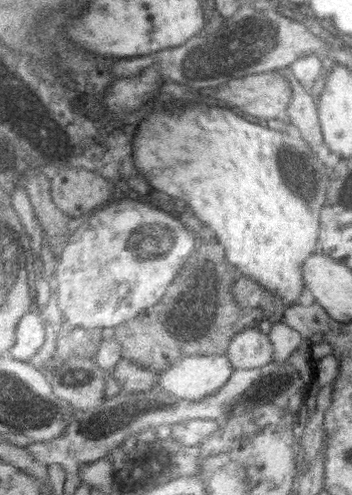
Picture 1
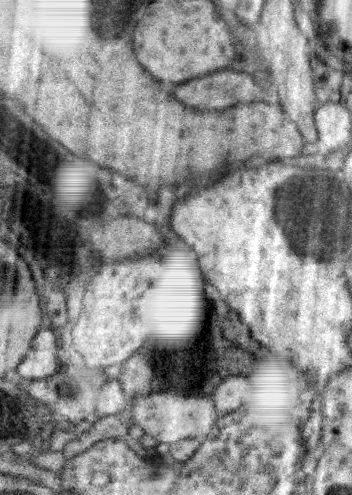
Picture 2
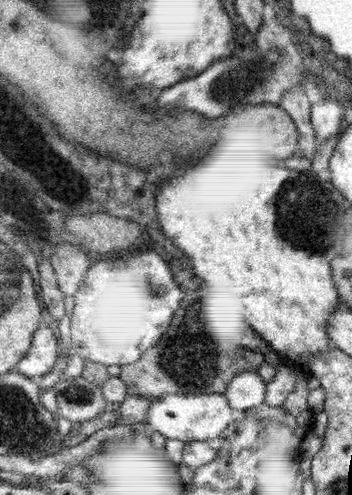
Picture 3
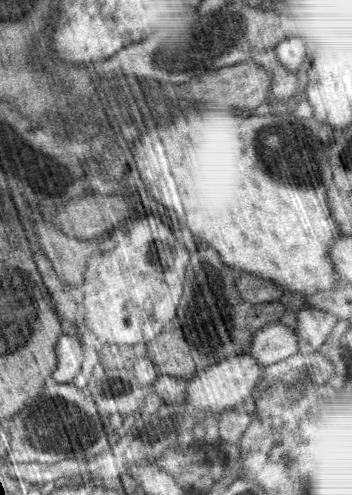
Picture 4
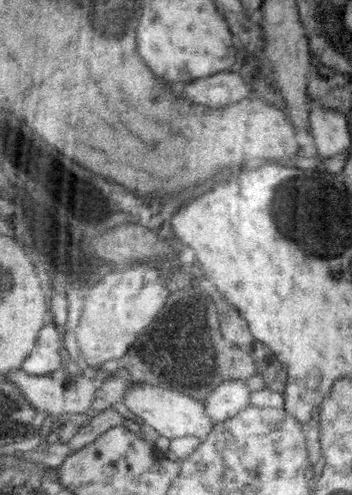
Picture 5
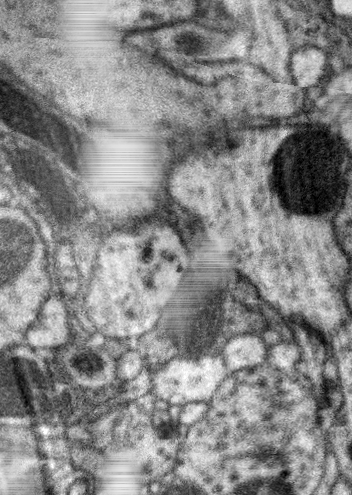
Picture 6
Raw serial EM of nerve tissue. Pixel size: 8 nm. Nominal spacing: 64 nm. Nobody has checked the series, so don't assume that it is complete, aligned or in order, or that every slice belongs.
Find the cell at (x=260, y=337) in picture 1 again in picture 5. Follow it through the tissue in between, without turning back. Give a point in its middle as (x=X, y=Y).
(x=227, y=400)

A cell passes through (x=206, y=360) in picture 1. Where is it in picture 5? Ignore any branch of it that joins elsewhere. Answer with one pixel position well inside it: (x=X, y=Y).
(x=168, y=413)

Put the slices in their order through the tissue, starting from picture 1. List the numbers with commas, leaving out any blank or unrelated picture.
1, 4, 3, 6, 2, 5

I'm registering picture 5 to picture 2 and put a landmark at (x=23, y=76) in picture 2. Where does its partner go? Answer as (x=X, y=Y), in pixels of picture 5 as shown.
(x=27, y=82)

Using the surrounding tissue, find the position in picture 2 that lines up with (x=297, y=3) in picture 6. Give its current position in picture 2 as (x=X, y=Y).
(x=324, y=55)

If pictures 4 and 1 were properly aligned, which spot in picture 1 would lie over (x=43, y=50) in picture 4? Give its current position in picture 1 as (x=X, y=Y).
(x=78, y=27)

